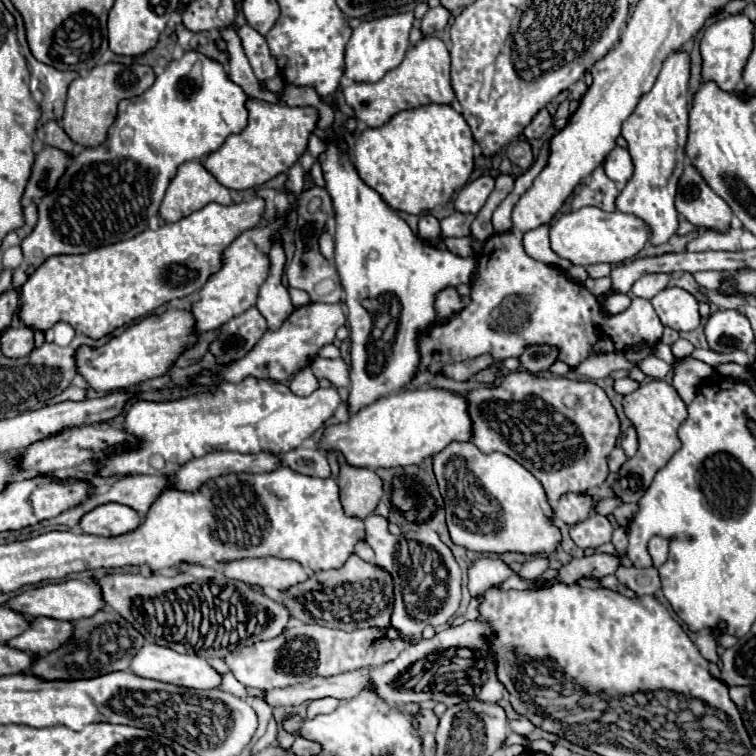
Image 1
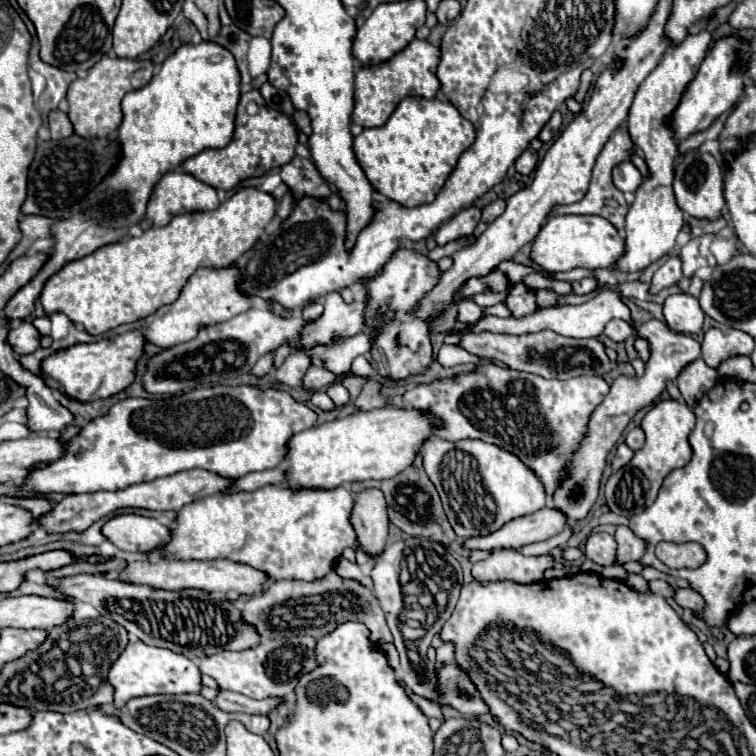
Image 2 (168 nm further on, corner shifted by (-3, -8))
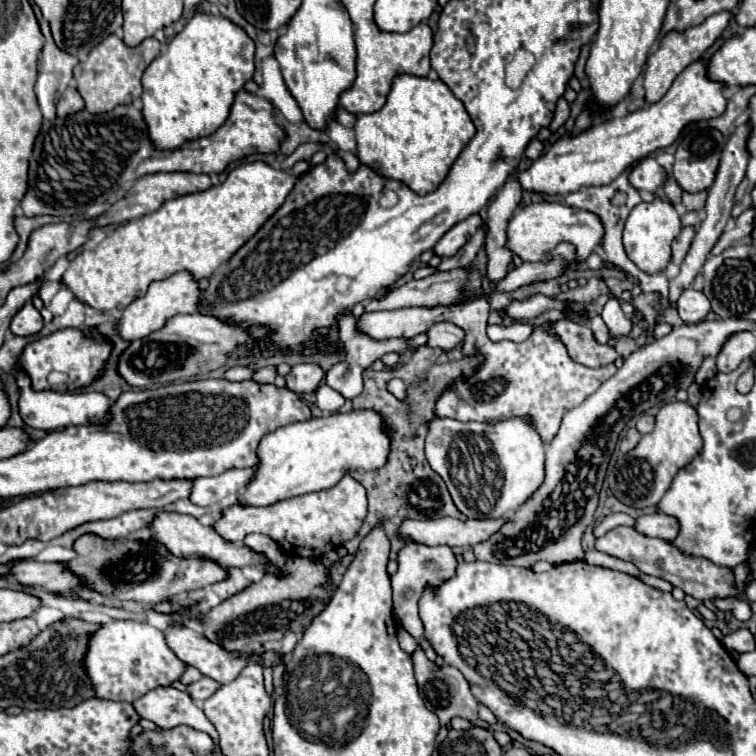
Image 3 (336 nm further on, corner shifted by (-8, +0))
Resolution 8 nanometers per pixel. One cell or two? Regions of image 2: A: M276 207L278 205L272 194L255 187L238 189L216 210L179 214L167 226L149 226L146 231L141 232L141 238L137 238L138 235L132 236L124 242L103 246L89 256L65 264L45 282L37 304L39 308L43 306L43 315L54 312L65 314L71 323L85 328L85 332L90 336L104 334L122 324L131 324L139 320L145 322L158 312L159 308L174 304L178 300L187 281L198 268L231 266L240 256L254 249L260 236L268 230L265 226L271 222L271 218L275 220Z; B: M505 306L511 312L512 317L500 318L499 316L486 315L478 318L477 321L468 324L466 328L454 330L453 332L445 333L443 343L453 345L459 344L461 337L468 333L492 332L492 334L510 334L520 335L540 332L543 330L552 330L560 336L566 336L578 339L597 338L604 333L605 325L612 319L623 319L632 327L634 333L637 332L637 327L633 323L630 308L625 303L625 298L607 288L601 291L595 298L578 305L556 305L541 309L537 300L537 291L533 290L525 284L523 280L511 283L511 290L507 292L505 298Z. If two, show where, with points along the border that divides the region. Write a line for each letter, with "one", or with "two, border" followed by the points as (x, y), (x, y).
A: one
B: two, border (542, 309), (522, 317), (512, 317)

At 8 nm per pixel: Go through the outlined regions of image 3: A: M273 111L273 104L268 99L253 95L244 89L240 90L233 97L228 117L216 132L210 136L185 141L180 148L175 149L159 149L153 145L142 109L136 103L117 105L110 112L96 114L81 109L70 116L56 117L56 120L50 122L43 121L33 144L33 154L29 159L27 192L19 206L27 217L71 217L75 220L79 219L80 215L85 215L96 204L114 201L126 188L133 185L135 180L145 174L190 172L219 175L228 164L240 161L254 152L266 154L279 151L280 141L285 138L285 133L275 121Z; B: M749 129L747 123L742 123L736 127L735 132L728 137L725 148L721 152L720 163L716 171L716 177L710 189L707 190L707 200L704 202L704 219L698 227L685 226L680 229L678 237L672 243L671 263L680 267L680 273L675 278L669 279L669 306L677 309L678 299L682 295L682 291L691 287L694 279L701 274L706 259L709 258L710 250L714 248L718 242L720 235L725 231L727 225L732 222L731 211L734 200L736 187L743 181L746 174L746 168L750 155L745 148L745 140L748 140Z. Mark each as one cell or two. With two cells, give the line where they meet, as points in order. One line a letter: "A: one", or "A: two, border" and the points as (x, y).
A: one
B: two, border (695, 227), (691, 243), (679, 265)

